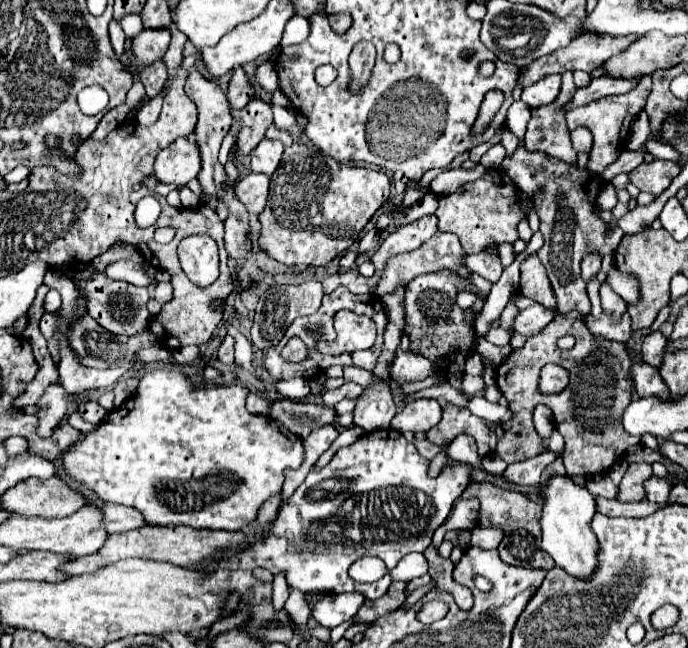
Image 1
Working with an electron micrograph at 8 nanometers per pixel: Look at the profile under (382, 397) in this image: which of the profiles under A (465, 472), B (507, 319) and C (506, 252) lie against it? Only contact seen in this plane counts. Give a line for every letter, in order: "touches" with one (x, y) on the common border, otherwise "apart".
A: touches (377, 429)
B: apart
C: apart

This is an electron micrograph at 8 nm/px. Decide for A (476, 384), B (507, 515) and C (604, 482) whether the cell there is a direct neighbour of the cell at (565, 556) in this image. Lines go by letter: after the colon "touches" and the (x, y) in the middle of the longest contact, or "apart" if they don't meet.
A: apart
B: touches (540, 537)
C: touches (589, 492)

